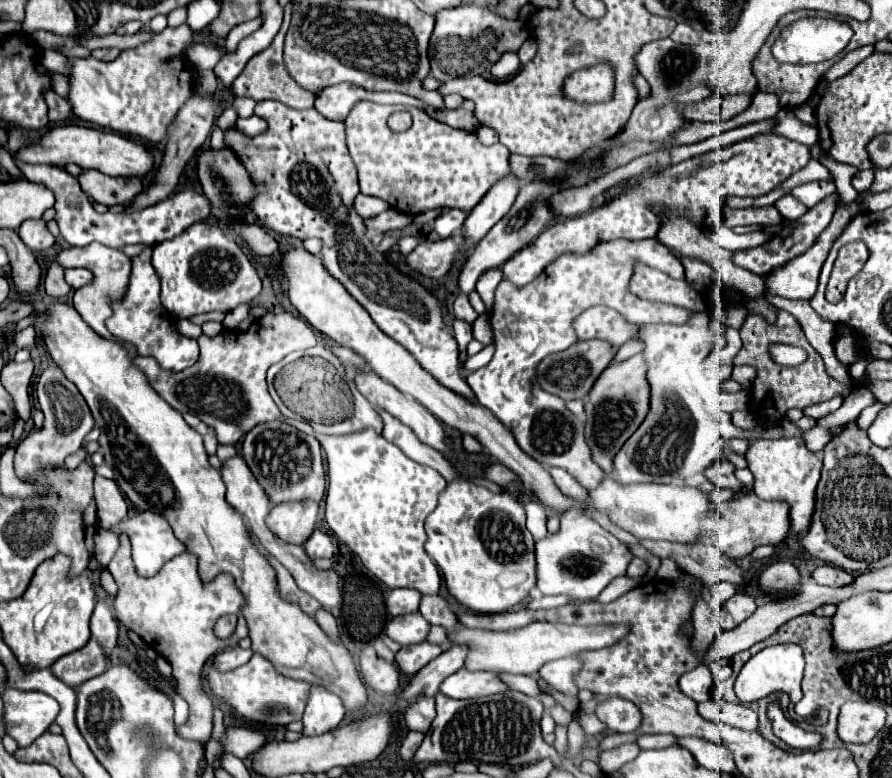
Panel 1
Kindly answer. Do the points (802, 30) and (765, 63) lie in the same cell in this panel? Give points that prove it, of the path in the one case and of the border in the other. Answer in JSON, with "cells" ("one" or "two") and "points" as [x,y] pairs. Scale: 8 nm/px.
{"cells":"two","points":[[773,55],[775,56],[775,59],[777,59],[777,61],[780,61],[782,64],[817,64],[822,63],[823,61],[838,58]]}

